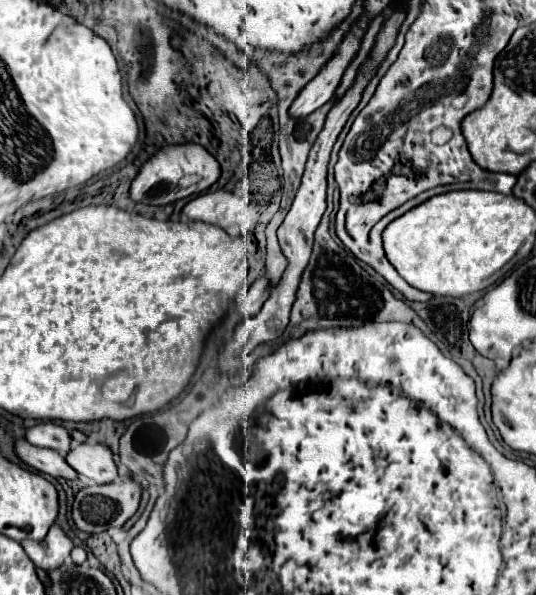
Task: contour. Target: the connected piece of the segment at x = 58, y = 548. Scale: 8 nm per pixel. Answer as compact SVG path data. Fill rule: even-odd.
M54 524L50 528L50 534L46 534L46 538L42 542L20 542L24 552L28 554L28 558L44 570L52 570L62 566L64 558L70 556L70 550L74 548L72 540L64 534L64 530Z

